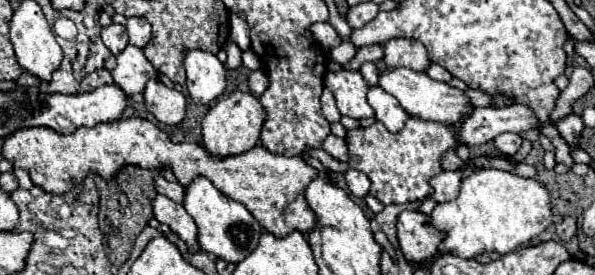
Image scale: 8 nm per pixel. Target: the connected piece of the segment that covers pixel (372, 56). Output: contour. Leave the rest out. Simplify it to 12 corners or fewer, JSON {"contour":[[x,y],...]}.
{"contour":[[362,46],[344,66],[358,70],[366,60],[378,62],[384,58],[382,46]]}

